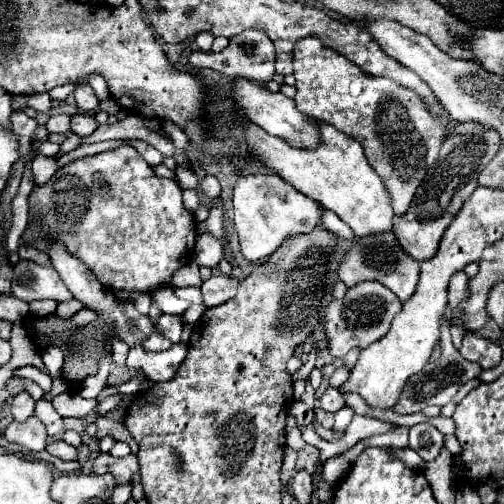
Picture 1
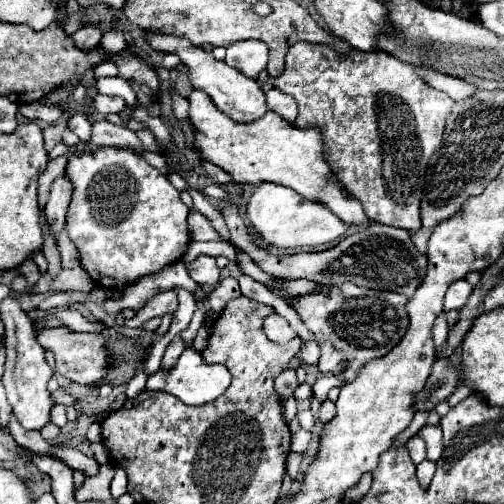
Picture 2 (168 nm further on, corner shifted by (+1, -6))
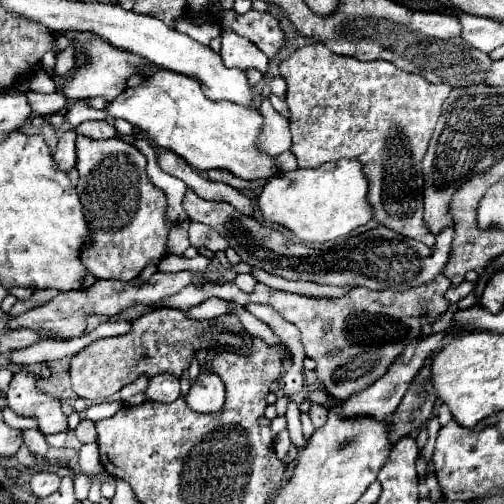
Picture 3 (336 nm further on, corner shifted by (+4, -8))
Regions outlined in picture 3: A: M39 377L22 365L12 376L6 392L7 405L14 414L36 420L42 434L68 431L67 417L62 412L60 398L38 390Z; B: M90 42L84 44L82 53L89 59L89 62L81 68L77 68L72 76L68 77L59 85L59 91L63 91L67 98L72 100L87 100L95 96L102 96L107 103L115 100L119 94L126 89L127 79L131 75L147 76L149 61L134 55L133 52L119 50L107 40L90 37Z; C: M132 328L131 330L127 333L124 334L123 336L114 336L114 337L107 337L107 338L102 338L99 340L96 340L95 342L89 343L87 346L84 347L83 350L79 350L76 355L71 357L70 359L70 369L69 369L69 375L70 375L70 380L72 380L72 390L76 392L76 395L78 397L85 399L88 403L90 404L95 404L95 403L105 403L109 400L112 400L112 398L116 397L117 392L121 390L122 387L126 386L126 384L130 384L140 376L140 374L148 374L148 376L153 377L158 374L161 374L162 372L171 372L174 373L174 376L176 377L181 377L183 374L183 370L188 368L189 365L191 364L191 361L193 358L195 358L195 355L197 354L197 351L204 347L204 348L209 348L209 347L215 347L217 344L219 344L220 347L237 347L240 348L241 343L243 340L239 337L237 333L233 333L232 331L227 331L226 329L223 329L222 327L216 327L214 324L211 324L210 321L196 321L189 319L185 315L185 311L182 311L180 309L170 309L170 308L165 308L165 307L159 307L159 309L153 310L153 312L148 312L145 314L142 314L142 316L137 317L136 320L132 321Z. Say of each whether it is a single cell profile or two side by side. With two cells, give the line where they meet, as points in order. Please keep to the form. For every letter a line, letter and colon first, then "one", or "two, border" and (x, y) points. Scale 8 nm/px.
A: one
B: one
C: one

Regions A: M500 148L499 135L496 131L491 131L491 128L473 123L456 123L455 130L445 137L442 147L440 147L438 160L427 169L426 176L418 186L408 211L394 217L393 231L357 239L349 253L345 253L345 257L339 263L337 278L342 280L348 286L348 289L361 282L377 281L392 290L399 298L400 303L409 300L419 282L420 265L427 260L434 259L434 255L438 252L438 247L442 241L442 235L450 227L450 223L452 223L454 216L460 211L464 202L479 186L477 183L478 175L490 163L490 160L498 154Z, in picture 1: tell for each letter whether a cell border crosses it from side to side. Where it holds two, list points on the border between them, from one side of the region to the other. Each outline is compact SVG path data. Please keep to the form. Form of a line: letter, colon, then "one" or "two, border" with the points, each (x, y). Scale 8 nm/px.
A: two, border (393, 231), (397, 243), (419, 265)

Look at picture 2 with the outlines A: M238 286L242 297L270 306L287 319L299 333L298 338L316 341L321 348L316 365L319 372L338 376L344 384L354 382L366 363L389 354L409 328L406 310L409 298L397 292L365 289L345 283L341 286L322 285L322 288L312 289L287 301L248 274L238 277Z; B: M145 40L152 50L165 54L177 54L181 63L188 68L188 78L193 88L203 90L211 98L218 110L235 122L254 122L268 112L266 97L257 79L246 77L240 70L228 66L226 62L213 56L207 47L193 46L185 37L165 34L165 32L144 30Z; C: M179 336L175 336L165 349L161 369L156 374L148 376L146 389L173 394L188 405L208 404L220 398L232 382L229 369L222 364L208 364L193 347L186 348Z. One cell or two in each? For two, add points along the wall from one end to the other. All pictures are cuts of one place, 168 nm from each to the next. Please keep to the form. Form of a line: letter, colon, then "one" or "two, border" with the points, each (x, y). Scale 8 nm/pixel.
A: two, border (288, 301), (288, 305), (315, 340)
B: one
C: two, border (186, 348), (180, 354), (173, 367), (169, 369), (161, 368)

